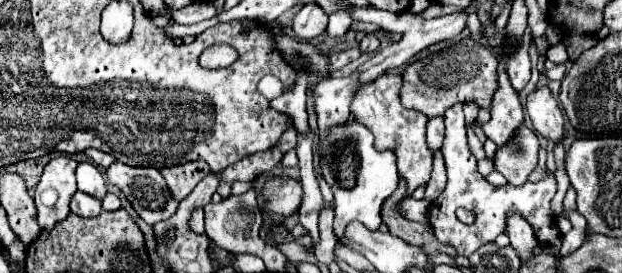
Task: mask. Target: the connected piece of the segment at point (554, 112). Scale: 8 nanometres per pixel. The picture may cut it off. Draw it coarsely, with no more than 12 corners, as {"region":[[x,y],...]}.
{"region":[[549,87],[529,95],[535,133],[551,143],[565,135],[563,111]]}

